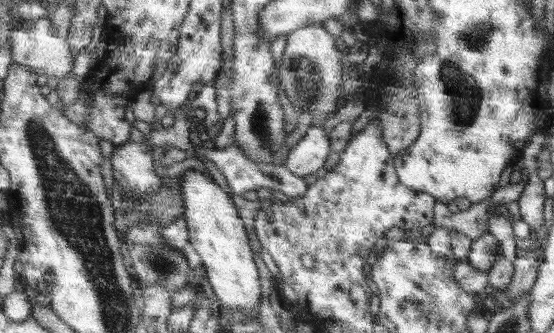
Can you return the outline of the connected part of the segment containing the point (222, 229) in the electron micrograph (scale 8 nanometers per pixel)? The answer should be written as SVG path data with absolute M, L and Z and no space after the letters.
M189 169L179 177L183 187L183 217L188 228L188 242L201 256L209 293L218 308L230 306L244 314L248 310L257 310L261 298L259 272L253 262L253 252L249 248L243 222L239 220L233 202L206 173Z

